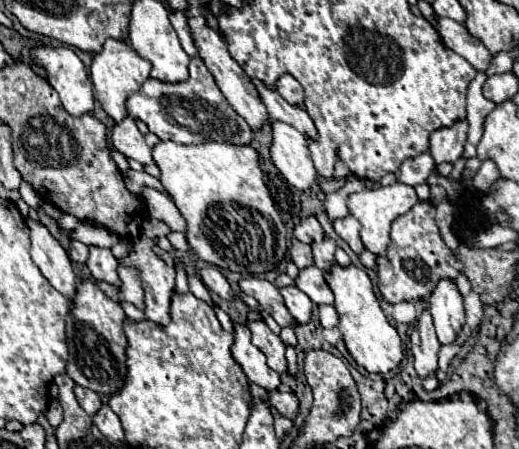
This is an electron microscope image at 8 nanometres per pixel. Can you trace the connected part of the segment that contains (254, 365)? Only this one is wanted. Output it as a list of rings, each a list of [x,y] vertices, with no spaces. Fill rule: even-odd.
[[[235,325],[235,343],[233,357],[241,363],[249,381],[261,385],[267,391],[275,391],[279,387],[279,375],[265,363],[265,355],[251,343],[251,331],[245,325]]]

